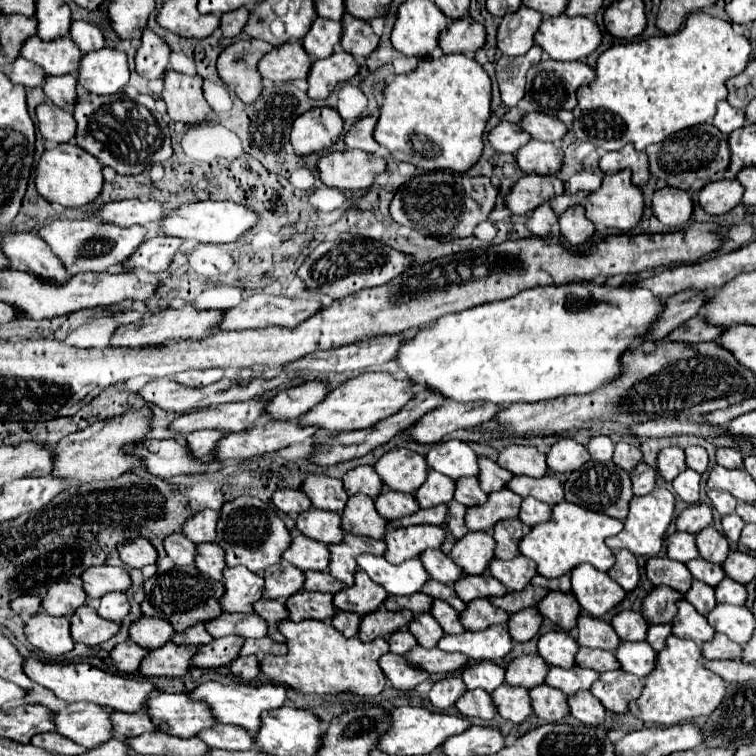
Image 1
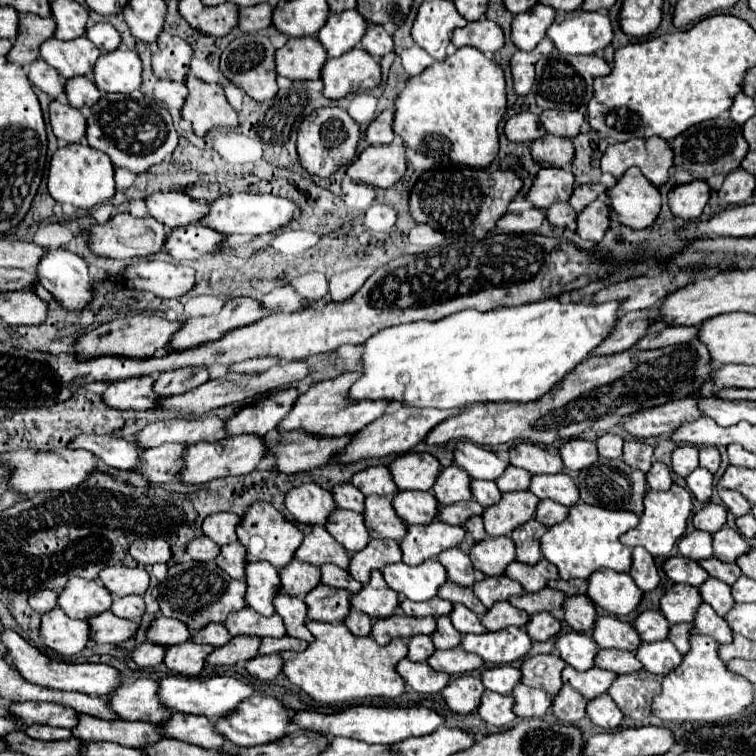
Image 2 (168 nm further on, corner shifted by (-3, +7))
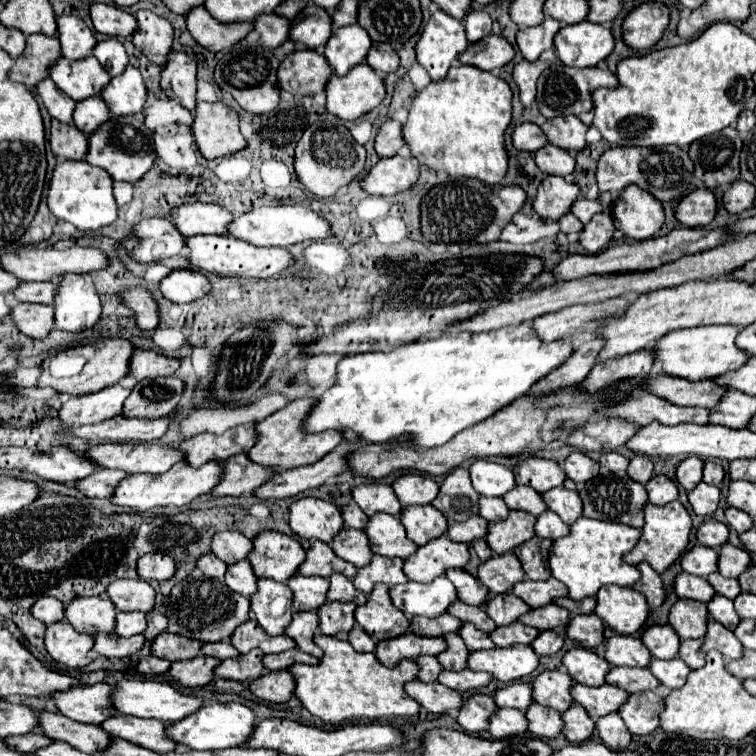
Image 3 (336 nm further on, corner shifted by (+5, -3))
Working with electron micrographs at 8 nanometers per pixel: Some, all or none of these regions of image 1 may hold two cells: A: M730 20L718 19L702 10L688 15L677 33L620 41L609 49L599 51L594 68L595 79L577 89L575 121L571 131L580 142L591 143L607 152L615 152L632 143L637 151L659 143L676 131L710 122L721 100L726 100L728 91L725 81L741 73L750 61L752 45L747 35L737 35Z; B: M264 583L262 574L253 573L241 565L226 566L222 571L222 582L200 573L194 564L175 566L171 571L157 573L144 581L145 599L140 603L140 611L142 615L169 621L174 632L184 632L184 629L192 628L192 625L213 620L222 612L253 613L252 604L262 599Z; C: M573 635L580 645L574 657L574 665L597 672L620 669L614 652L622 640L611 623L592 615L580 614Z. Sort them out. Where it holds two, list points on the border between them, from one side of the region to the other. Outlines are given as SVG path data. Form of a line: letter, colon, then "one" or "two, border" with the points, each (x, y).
A: one
B: two, border (222, 582), (224, 591), (219, 598), (222, 611)
C: two, border (579, 646), (600, 648), (613, 652)

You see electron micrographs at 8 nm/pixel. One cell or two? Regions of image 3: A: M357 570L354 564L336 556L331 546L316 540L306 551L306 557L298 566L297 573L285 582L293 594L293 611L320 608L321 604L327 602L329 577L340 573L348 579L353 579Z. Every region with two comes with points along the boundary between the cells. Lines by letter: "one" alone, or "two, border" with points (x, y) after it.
A: two, border (297, 573), (313, 576), (328, 578)

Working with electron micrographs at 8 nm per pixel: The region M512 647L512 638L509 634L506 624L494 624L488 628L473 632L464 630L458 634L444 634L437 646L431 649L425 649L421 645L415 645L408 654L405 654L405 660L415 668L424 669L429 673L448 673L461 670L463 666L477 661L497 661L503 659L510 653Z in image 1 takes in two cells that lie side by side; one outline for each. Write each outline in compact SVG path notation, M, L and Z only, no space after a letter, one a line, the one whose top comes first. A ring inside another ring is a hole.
M494 624L480 632L444 634L436 647L449 653L463 653L471 662L495 662L510 653L512 638L506 624Z
M415 645L408 654L405 654L405 660L415 668L424 669L429 673L448 673L461 670L463 666L471 663L469 657L459 652L446 652L433 647L425 649L421 645Z

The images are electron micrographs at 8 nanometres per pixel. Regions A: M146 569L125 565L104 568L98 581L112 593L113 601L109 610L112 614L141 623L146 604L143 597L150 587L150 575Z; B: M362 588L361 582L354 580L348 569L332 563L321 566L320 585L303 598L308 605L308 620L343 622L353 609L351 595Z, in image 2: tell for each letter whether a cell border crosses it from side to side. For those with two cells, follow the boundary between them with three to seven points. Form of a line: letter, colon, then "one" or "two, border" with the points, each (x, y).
A: two, border (141, 596), (129, 594), (113, 597)
B: two, border (320, 583), (345, 588), (351, 594)

